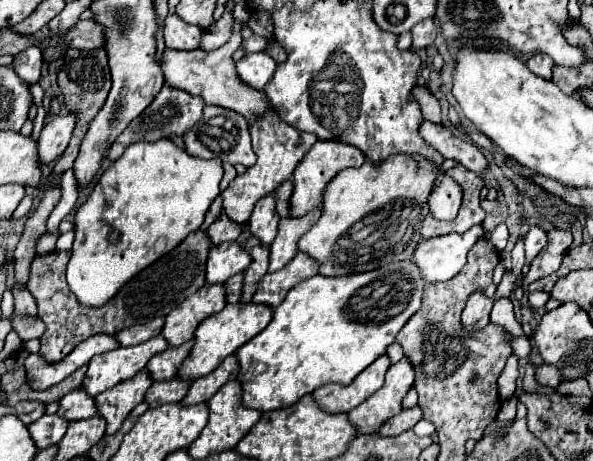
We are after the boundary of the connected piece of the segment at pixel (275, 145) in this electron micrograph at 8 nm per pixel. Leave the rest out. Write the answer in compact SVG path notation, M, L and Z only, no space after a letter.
M266 110L266 114L250 120L250 134L252 134L252 146L258 156L256 164L246 168L244 174L238 174L230 186L222 192L224 198L224 212L234 222L248 222L254 204L258 198L262 198L268 192L274 192L284 180L288 180L296 168L296 164L306 156L306 152L312 148L312 144L318 140L314 134L306 134L302 130L294 130L290 124L282 122L274 110Z

